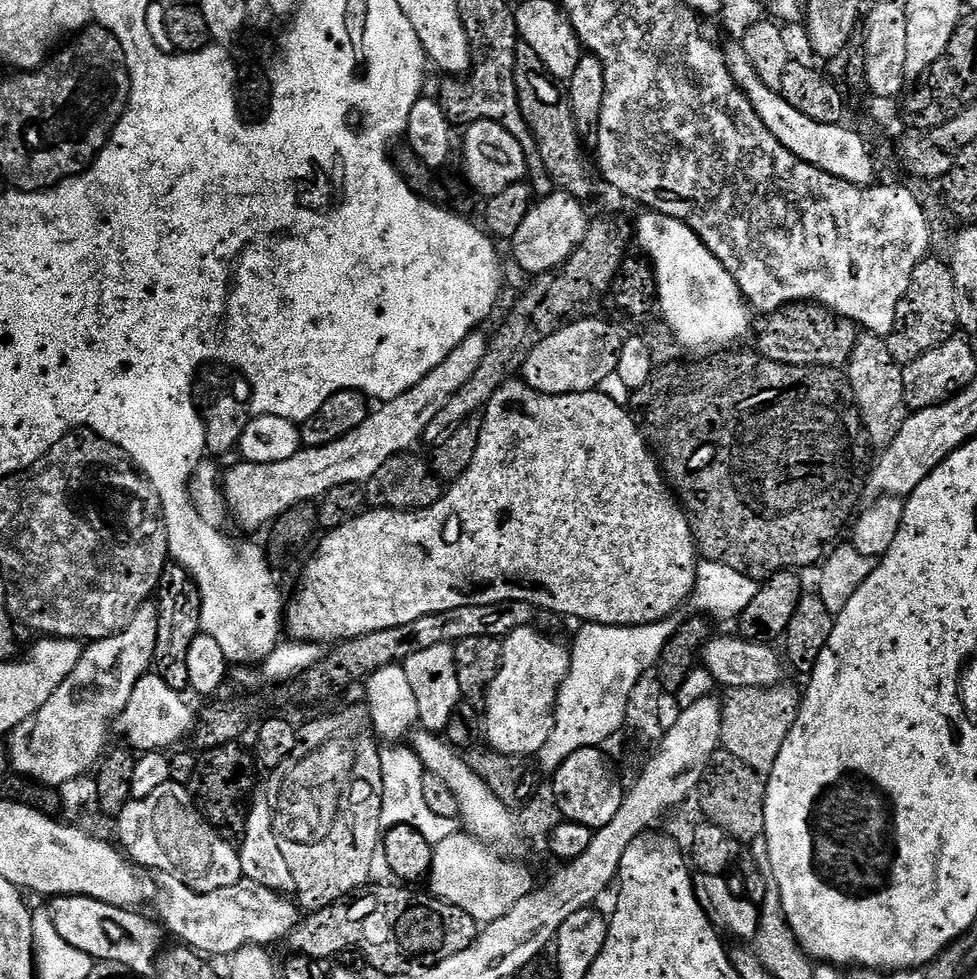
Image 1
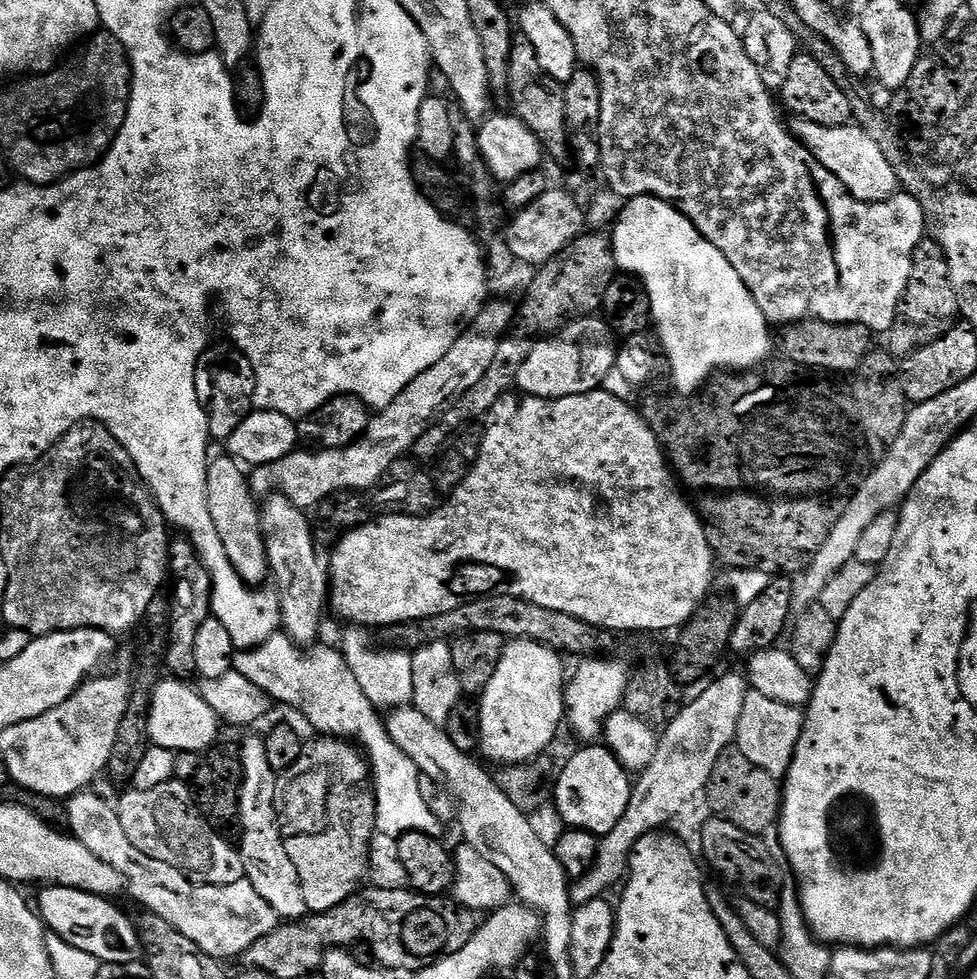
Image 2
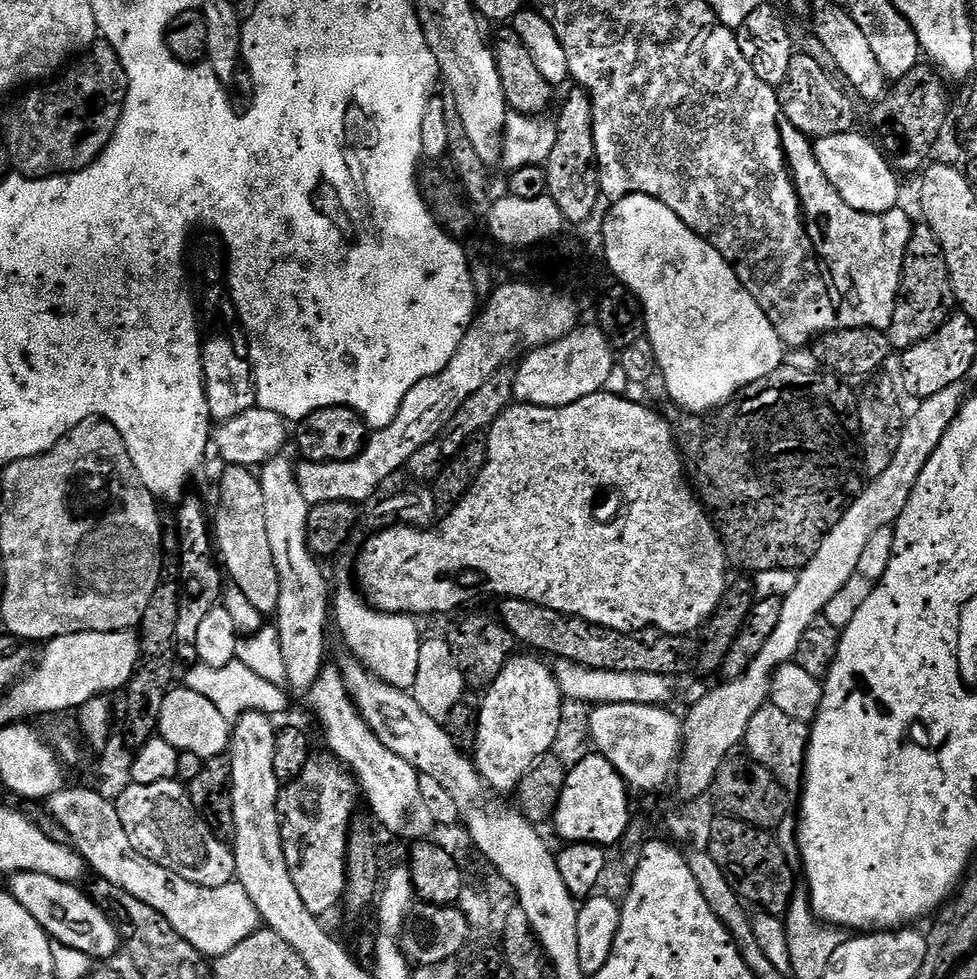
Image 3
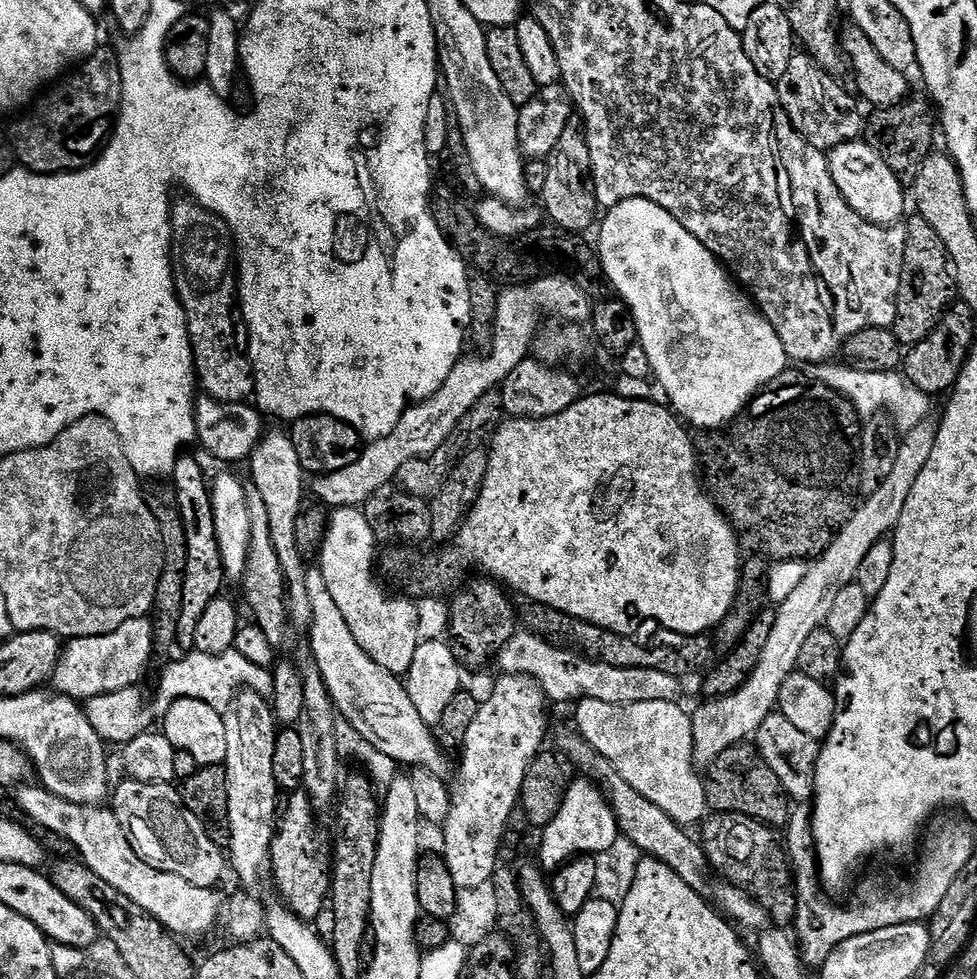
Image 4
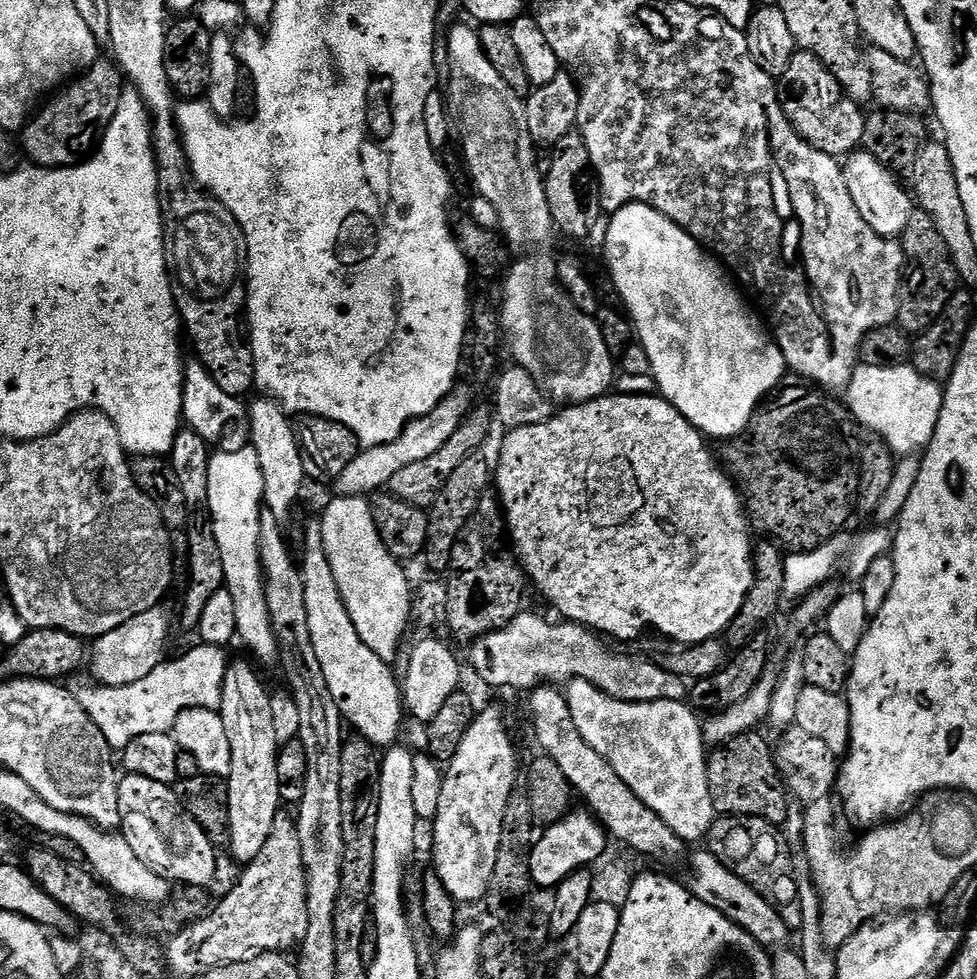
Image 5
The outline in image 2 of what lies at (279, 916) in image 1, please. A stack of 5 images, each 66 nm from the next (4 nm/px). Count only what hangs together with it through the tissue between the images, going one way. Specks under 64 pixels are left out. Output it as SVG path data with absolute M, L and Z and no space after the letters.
M85 790L77 792L75 796L67 797L66 824L67 827L72 827L69 828L71 835L75 836L78 842L82 842L82 846L86 846L86 850L90 850L90 854L94 854L102 862L106 862L110 866L114 866L114 870L118 870L118 874L126 885L126 892L129 892L141 904L141 909L170 922L170 926L174 926L174 930L186 934L186 938L190 938L190 942L194 942L194 946L198 946L205 954L218 961L228 962L231 956L243 957L244 951L250 946L254 946L254 942L258 942L258 938L270 934L278 927L275 910L270 906L270 902L266 902L266 898L262 898L262 894L258 894L258 890L254 890L254 886L248 879L245 878L233 884L195 885L188 877L178 870L174 870L174 866L166 866L166 862L158 862L158 858L150 858L146 854L142 854L142 850L138 850L138 846L134 846L134 842L130 842L130 838L126 838L126 834L122 830L119 811L113 805L111 808L96 793L96 790Z

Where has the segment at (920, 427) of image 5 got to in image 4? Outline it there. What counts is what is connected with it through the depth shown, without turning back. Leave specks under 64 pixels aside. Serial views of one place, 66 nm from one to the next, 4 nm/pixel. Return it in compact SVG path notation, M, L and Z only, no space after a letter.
M829 362L826 364L805 364L802 371L809 381L824 384L828 388L832 388L835 392L844 396L852 405L856 407L856 411L861 417L879 417L881 414L887 414L891 417L893 423L899 428L901 433L909 432L914 426L918 426L923 420L929 419L933 401L922 390L918 390L913 384L907 380L899 371L895 372L863 372L857 368L845 367L840 362Z

